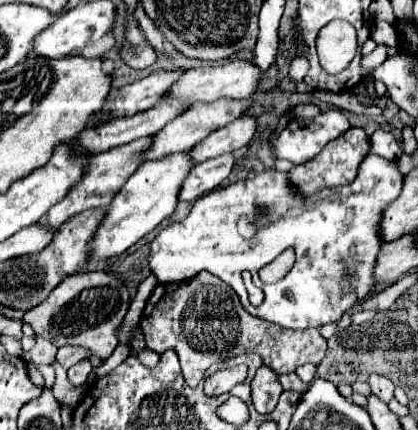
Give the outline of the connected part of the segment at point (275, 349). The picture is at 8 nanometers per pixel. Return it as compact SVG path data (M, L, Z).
M202 272L188 282L156 286L142 314L142 330L148 350L156 354L174 350L178 354L184 380L192 388L198 386L202 374L212 364L238 354L256 352L262 356L264 366L272 368L276 374L288 374L300 364L318 365L327 350L327 341L317 328L284 330L260 318L252 318L242 308L236 292L208 272Z

